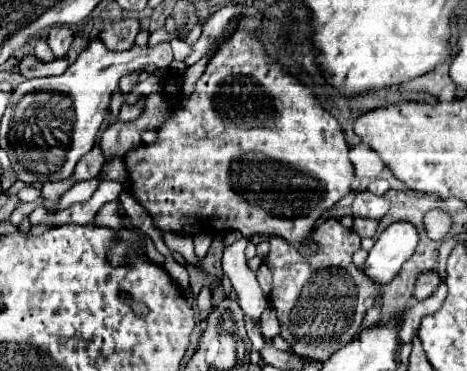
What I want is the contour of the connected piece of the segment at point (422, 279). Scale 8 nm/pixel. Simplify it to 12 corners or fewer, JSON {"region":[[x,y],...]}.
{"region":[[424,271],[414,283],[414,297],[426,299],[434,293],[440,277]]}

